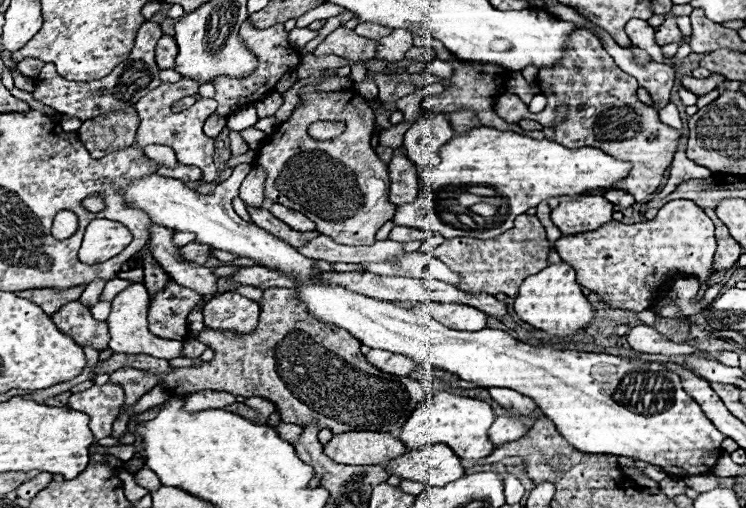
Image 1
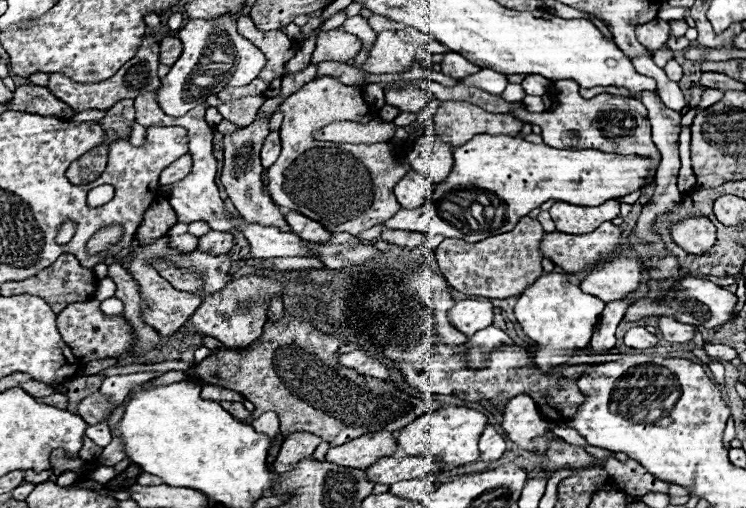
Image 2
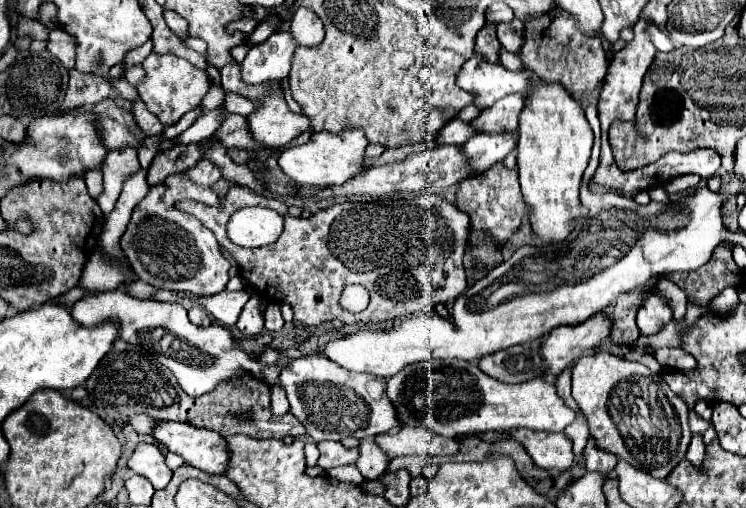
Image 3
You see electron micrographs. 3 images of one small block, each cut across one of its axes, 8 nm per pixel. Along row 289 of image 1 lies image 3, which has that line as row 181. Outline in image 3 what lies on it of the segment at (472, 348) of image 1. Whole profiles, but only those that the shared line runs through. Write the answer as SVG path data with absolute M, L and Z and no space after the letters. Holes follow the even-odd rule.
M346 130L340 134L318 132L312 134L310 142L302 146L290 146L278 154L280 170L298 184L308 186L328 186L328 184L344 184L358 172L362 172L362 156L368 146L364 132L360 130Z

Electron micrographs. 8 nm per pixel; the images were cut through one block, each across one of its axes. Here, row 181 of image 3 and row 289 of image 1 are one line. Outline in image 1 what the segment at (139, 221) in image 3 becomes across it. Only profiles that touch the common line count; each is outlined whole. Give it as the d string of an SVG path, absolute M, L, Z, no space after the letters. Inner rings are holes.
M176 282L158 292L148 310L148 328L154 336L166 340L184 340L188 334L186 316L202 296Z

